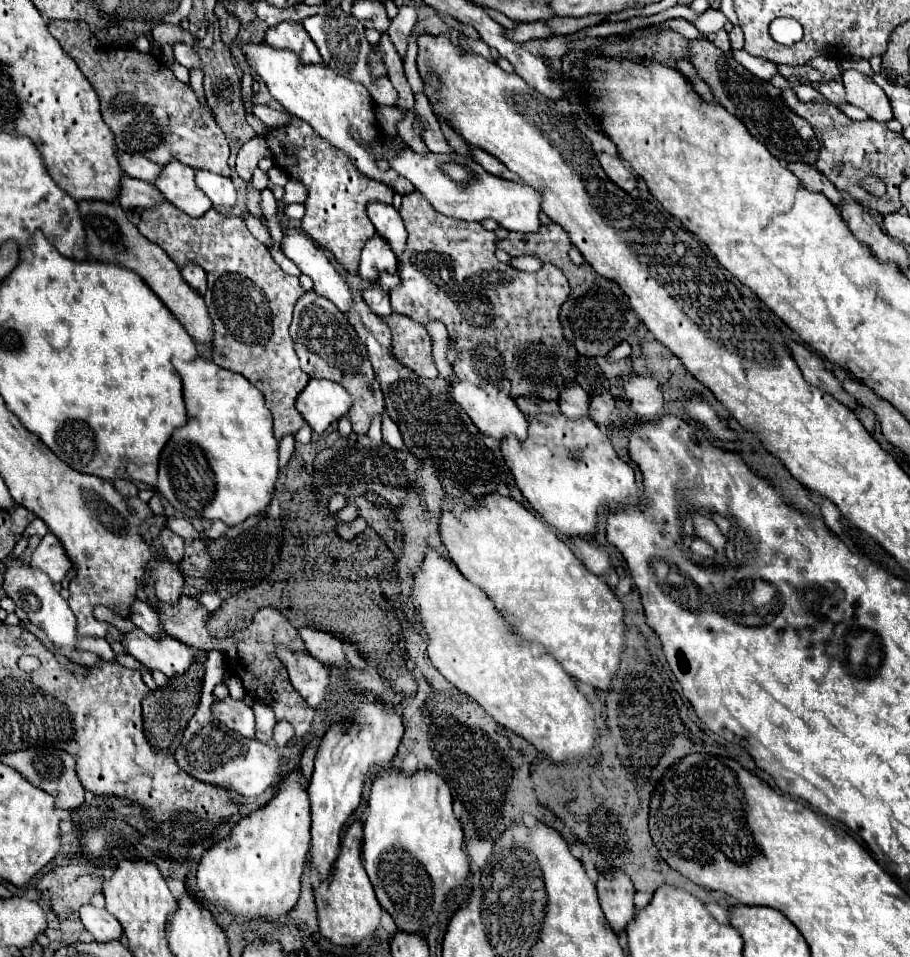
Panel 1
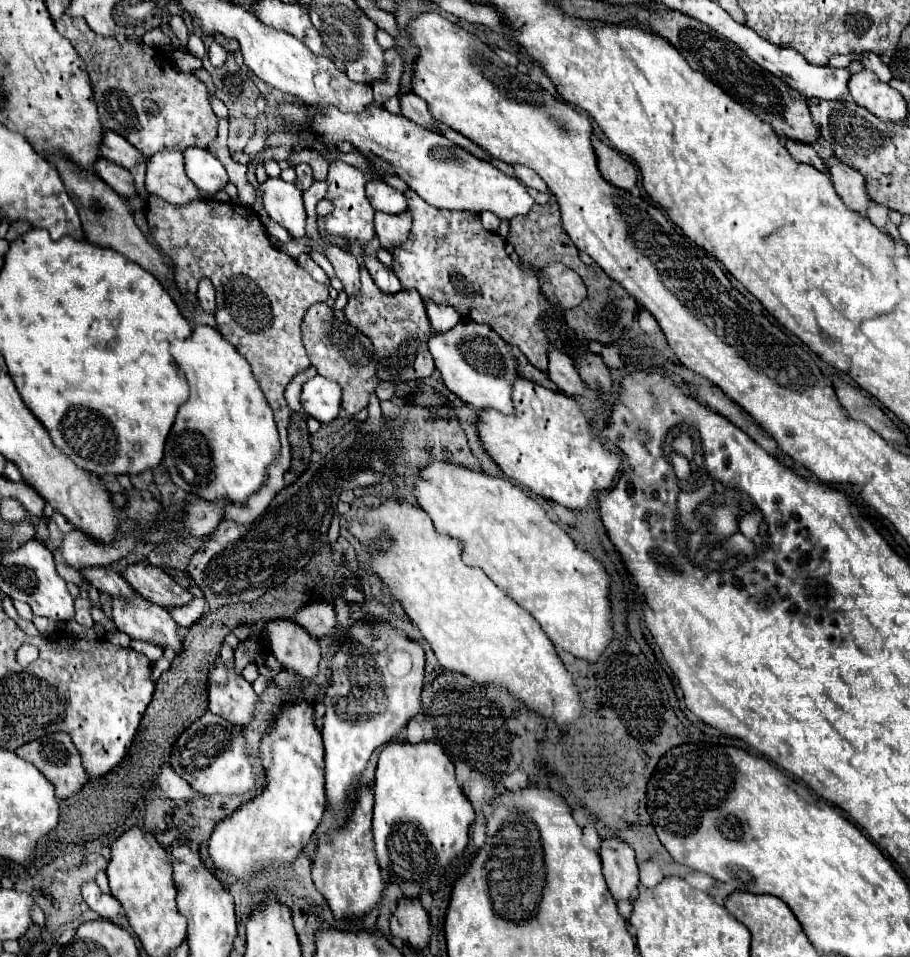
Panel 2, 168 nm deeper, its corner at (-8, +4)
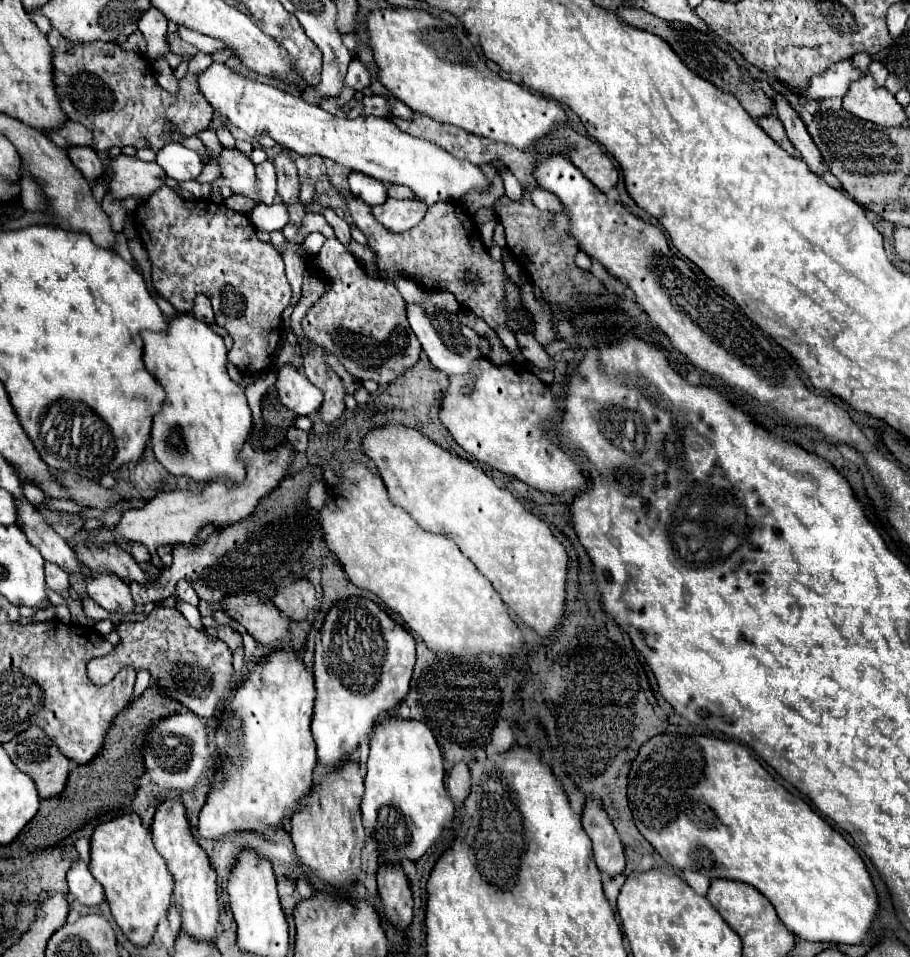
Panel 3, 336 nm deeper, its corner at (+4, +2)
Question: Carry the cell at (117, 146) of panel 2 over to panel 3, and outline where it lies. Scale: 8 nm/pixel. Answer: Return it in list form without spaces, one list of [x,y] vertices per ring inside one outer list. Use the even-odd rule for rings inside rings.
[[[66,120],[58,128],[46,130],[48,138],[60,146],[60,148],[70,148],[70,146],[92,146],[92,134],[82,126],[72,120]]]

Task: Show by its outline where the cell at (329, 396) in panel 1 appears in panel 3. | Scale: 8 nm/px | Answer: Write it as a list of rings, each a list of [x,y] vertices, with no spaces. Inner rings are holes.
[[[292,364],[280,366],[276,374],[276,390],[282,406],[296,414],[312,416],[322,406],[322,392],[316,390],[316,386],[310,384],[304,374],[296,372]]]

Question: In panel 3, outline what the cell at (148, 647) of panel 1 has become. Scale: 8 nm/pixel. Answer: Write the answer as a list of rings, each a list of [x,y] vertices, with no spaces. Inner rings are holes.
[[[108,572],[92,574],[86,580],[86,592],[94,602],[98,602],[108,612],[122,612],[122,614],[134,612],[130,588],[116,574]]]

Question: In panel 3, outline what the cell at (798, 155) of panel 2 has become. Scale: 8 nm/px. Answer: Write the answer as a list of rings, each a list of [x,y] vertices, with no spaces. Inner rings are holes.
[[[772,112],[772,116],[762,116],[760,120],[758,120],[758,124],[762,126],[762,130],[772,138],[772,140],[776,140],[786,152],[790,152],[792,156],[796,154],[796,148],[792,146],[792,142],[788,140],[788,136],[786,136],[786,132],[784,132],[784,126],[780,124],[780,120],[778,120],[778,116]]]

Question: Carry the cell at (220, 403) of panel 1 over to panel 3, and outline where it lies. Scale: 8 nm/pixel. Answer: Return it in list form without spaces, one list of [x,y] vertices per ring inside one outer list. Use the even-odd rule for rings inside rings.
[[[178,312],[174,318],[168,318],[168,328],[164,332],[144,330],[142,340],[144,366],[166,392],[166,400],[152,422],[152,450],[158,462],[174,476],[190,476],[198,482],[212,482],[218,478],[242,482],[244,466],[238,458],[238,448],[246,442],[252,430],[252,412],[244,396],[244,384],[238,386],[226,372],[224,338],[192,314]]]

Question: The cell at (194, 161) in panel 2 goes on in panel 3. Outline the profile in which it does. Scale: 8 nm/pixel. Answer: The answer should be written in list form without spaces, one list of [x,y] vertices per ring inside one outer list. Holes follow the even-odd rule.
[[[170,142],[160,148],[160,152],[156,152],[156,164],[166,172],[168,178],[174,178],[178,182],[194,180],[202,172],[200,156],[176,142]]]

